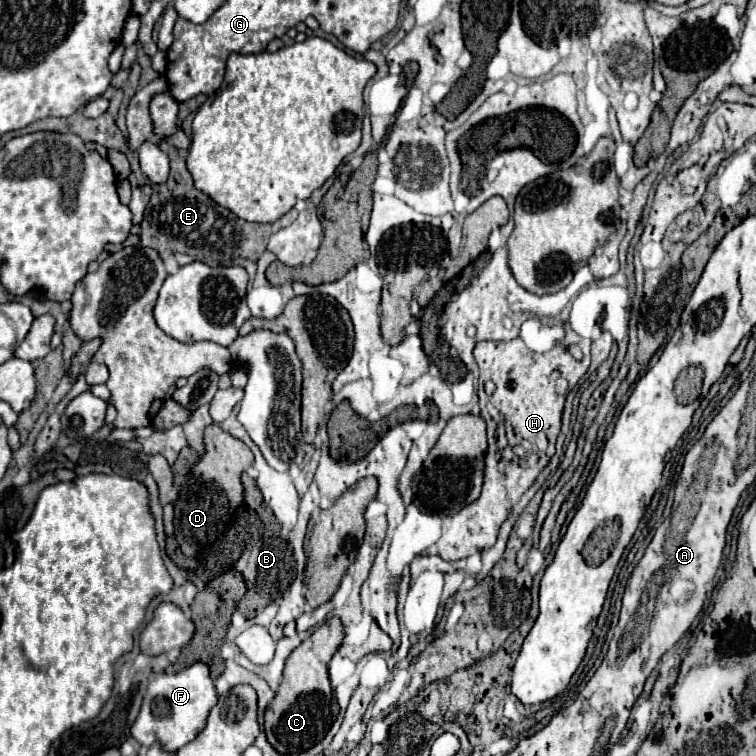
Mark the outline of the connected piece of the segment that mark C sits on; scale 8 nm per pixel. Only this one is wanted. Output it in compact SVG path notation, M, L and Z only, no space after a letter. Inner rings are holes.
M329 618L289 654L283 670L283 682L273 702L265 710L265 726L263 726L267 742L279 754L299 754L313 748L317 742L325 738L325 734L333 726L339 714L339 706L329 684L327 664L341 646L341 640L343 640L341 620Z

